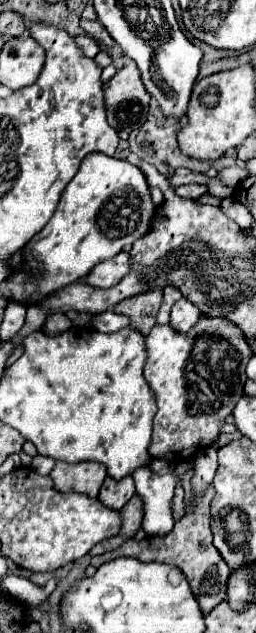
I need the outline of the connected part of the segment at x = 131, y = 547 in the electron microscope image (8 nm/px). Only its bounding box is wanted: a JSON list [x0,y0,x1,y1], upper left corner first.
[91,487,231,615]

